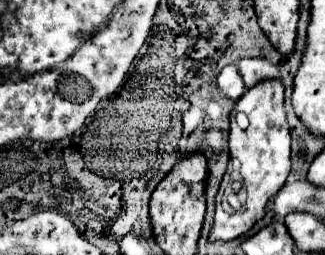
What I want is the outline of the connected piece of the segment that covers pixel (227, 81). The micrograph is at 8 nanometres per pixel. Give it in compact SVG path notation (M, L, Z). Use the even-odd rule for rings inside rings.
M228 65L228 67L224 67L220 71L220 75L216 77L216 85L232 101L240 99L240 95L244 95L244 91L246 91L246 87L244 87L244 83L240 79L240 73L236 71L234 65Z

